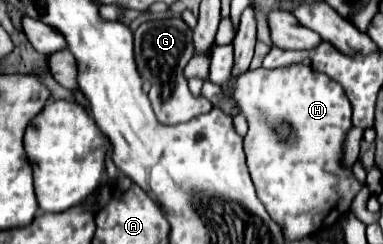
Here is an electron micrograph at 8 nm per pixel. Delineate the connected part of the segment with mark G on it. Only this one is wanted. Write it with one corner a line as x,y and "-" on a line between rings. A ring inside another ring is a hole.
182,17
144,21
134,31
136,67
152,83
148,97
150,97
156,117
166,125
188,121
188,119
192,119
200,113
208,113
212,109
212,103
208,99
194,97
188,89
188,81
184,77
184,67
192,55
194,55
192,29
184,23

